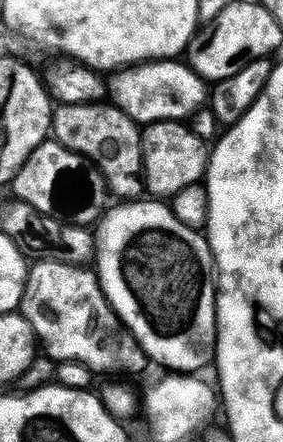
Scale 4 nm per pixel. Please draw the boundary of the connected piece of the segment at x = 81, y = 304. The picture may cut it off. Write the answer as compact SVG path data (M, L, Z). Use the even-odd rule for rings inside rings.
M42 259L39 265L31 264L26 274L26 290L22 296L20 313L31 325L37 340L44 346L45 356L55 363L74 362L84 365L92 374L99 373L142 373L148 366L144 347L131 335L110 306L110 300L102 289L97 272L80 265L69 265L63 261Z

